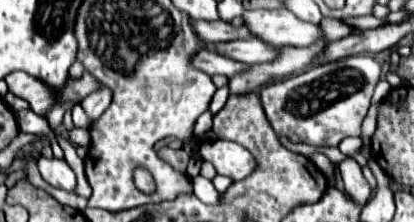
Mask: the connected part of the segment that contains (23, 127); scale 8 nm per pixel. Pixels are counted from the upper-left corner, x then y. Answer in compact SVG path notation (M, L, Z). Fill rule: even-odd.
M28 108L28 110L16 112L16 122L18 122L20 132L26 132L26 134L44 134L44 136L48 136L54 157L63 159L63 151L57 142L54 132L50 130L46 118L42 118L42 116L38 116L38 114L32 114L32 110Z

